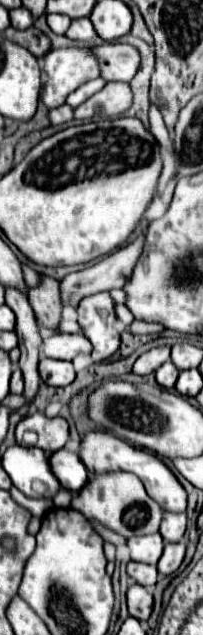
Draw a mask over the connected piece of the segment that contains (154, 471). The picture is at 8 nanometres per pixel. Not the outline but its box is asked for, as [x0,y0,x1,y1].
[79,430,187,512]

